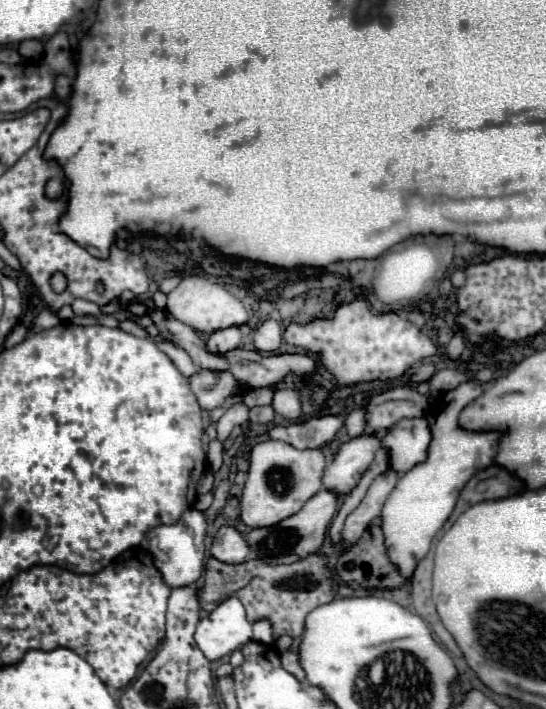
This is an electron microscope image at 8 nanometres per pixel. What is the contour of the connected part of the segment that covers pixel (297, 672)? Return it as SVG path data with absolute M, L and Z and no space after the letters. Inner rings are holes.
M282 652L280 654L280 660L282 660L282 666L292 674L292 676L298 676L298 680L302 680L302 684L304 684L304 670L300 668L300 664L298 664L298 654L294 654L294 652Z

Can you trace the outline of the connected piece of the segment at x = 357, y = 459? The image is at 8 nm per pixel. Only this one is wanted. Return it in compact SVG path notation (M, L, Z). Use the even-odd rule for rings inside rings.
M358 436L342 444L332 464L326 466L326 472L322 476L324 488L338 492L338 496L350 494L380 446L380 436Z

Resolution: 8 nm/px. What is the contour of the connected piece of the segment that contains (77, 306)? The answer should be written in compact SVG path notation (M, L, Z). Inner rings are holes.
M74 300L72 302L72 310L76 316L102 316L102 308L98 304L86 302L86 300Z

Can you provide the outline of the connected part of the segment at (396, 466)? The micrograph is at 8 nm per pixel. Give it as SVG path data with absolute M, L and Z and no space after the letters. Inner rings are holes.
M426 418L400 420L382 436L382 444L390 452L390 468L398 474L406 474L414 464L422 464L422 460L426 460L430 424Z

